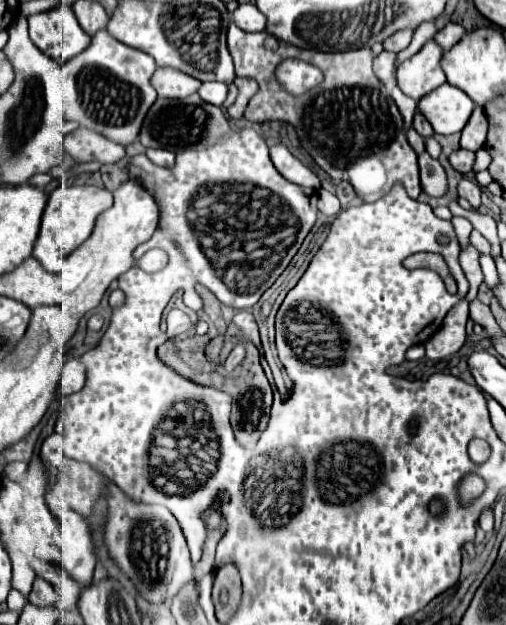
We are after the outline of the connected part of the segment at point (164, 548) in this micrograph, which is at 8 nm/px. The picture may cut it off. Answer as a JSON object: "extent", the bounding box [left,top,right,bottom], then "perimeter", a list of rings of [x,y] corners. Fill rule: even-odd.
{"extent":[105,485,191,603],"perimeter":[[[109,485],[105,499],[109,503],[109,517],[105,527],[109,555],[135,583],[137,591],[145,599],[153,603],[171,599],[187,581],[191,581],[189,549],[177,519],[169,509],[161,505],[145,505],[133,501],[117,485]]]}

